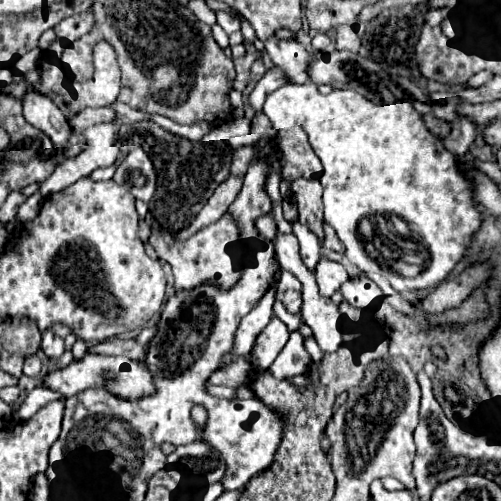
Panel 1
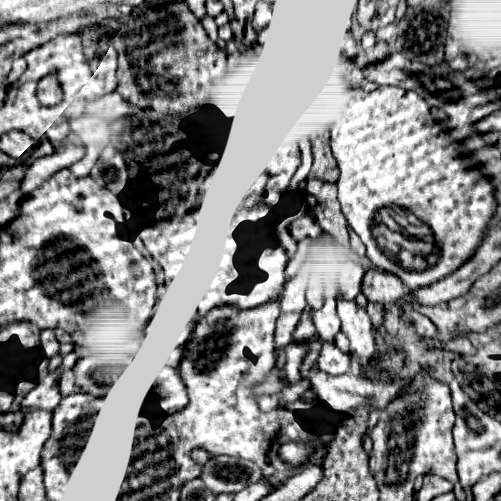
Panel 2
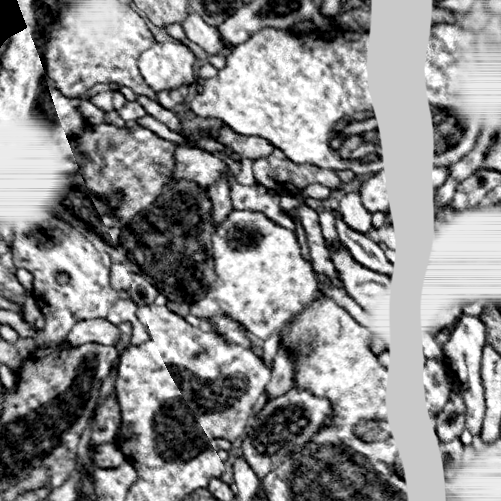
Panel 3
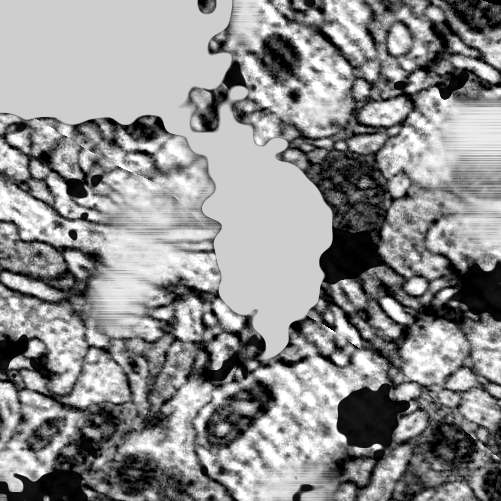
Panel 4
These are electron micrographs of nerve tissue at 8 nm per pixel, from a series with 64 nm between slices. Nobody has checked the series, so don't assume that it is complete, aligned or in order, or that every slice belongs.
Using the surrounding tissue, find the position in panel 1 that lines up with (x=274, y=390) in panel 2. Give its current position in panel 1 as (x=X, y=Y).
(x=240, y=382)

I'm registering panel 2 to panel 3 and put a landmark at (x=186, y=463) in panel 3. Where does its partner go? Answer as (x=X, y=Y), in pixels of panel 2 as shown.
(x=43, y=296)

